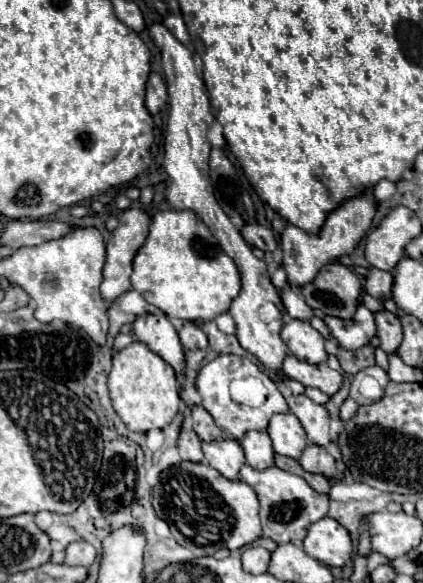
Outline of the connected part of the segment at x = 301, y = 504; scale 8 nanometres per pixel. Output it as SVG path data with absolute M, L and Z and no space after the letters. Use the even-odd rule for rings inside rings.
M244 465L240 469L240 477L258 493L262 531L266 537L270 537L276 543L290 543L296 539L302 541L306 537L308 527L320 521L328 513L328 497L316 493L298 475L292 475L278 467L268 467L264 471L258 471L258 469L252 469L250 465Z

